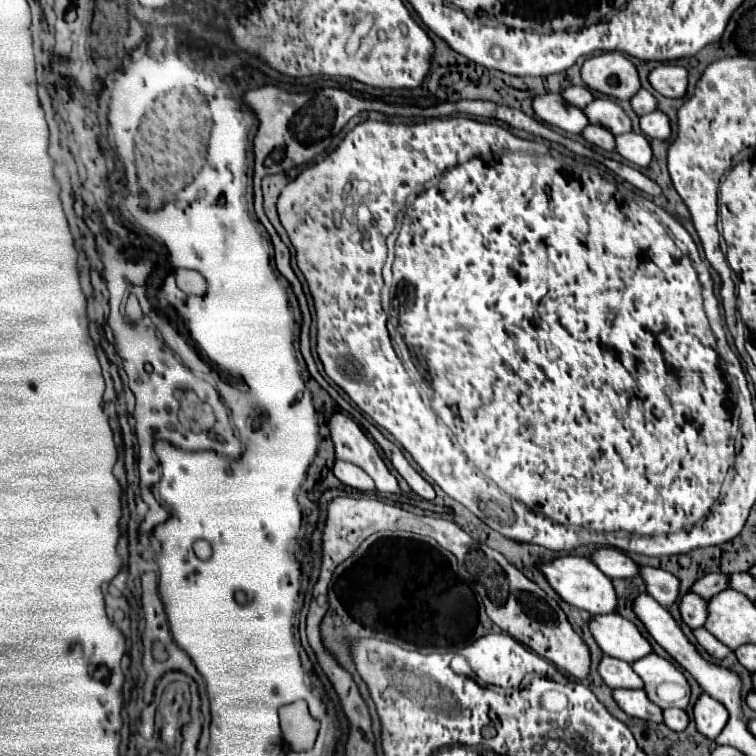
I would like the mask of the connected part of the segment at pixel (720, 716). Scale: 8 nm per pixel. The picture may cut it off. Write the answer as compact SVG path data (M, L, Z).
M701 695L699 701L695 703L695 709L693 709L693 721L697 725L697 731L703 733L705 737L709 739L715 739L725 723L729 719L729 713L725 709L723 703L719 703L717 699L713 699L711 695Z

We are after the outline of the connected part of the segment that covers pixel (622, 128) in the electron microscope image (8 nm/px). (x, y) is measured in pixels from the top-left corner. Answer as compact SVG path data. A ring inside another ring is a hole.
M607 97L595 99L583 111L593 125L607 127L613 135L623 135L623 133L633 131L633 123L631 123L629 115L623 111L623 107Z

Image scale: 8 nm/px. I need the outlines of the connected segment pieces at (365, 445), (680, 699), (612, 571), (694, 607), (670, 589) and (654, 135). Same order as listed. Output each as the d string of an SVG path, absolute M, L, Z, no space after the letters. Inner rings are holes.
M333 413L329 421L331 439L335 443L335 455L341 461L359 465L373 481L379 493L399 493L397 479L379 457L375 445L359 429L359 425L345 413Z
M651 653L633 663L633 671L643 679L649 699L661 709L677 707L685 709L689 705L691 687L685 675L667 659Z
M599 549L591 555L591 561L611 579L631 579L639 575L639 565L617 549Z
M687 593L679 607L681 607L681 617L683 621L691 627L691 629L697 629L697 627L703 627L703 623L707 621L709 617L709 609L707 609L709 601L703 599L701 595L695 595L695 593Z
M643 567L643 581L647 585L649 595L659 601L663 607L671 607L679 597L679 579L663 569Z
M653 111L641 117L641 129L651 139L669 139L671 137L671 119L663 111Z

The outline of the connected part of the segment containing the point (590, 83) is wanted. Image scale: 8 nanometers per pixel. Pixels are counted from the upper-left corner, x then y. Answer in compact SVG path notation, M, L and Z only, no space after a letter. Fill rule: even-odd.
M601 53L589 57L581 67L581 77L589 89L615 99L631 99L641 89L635 65L623 53Z

